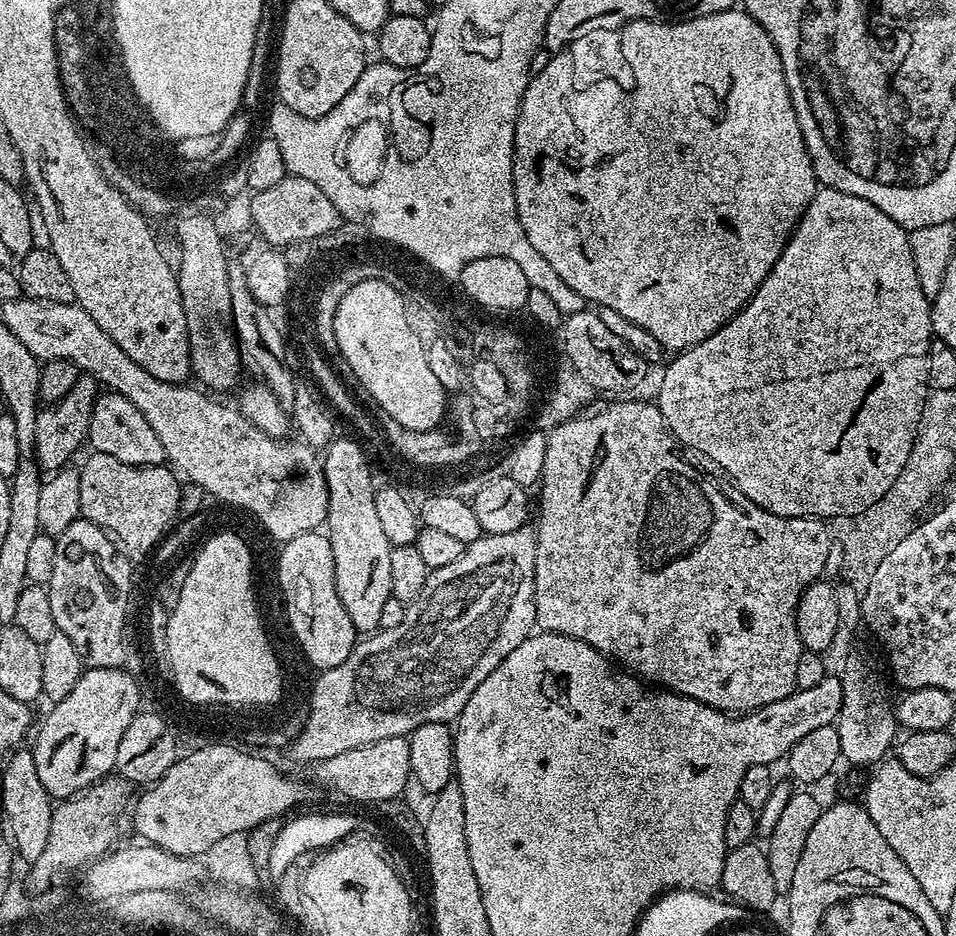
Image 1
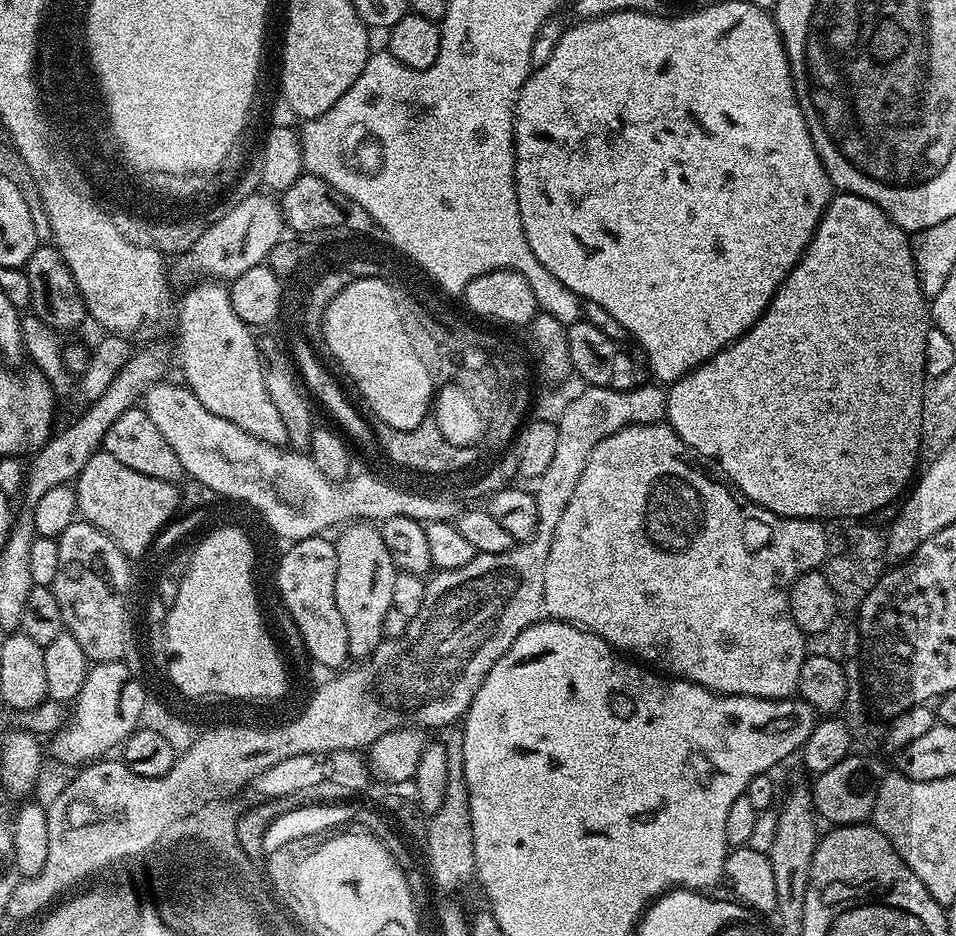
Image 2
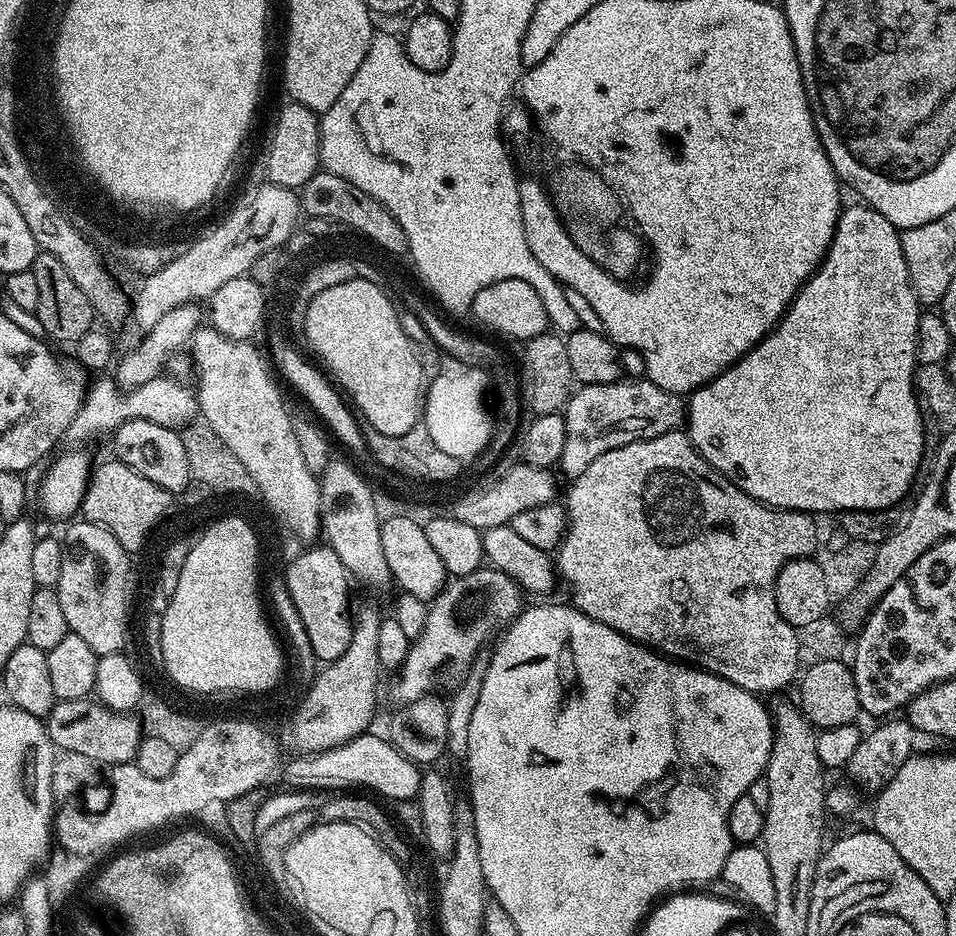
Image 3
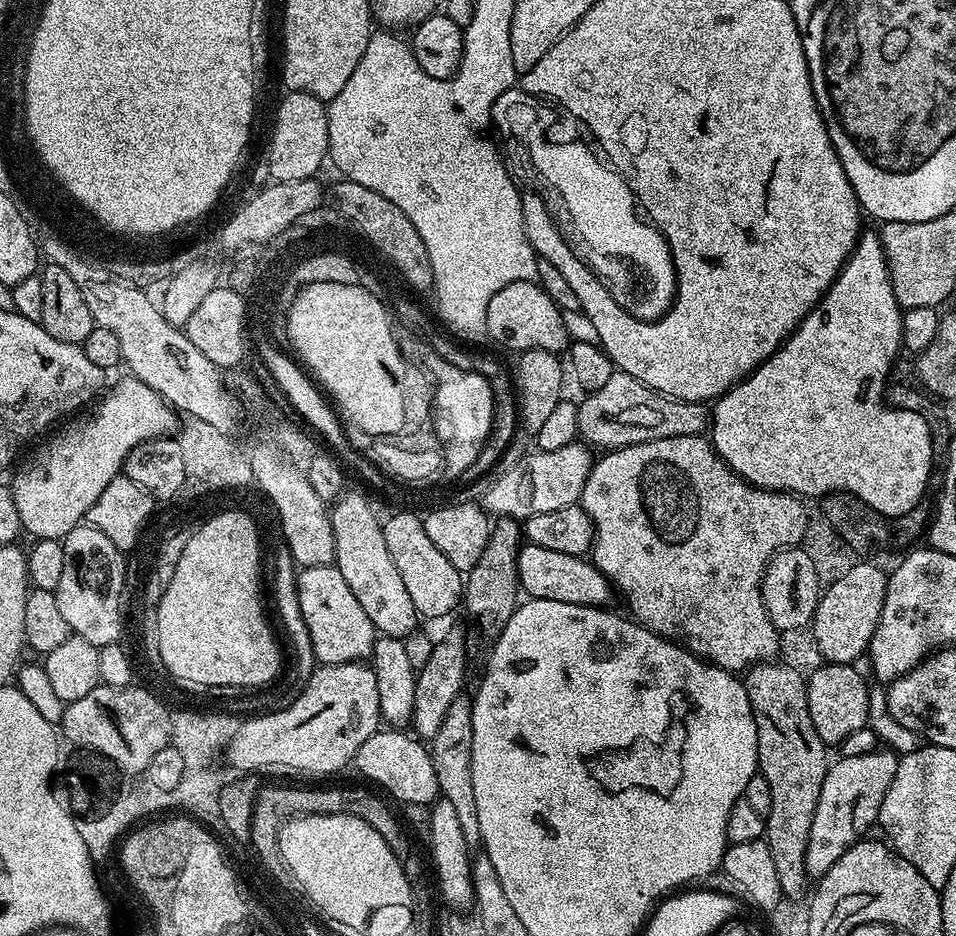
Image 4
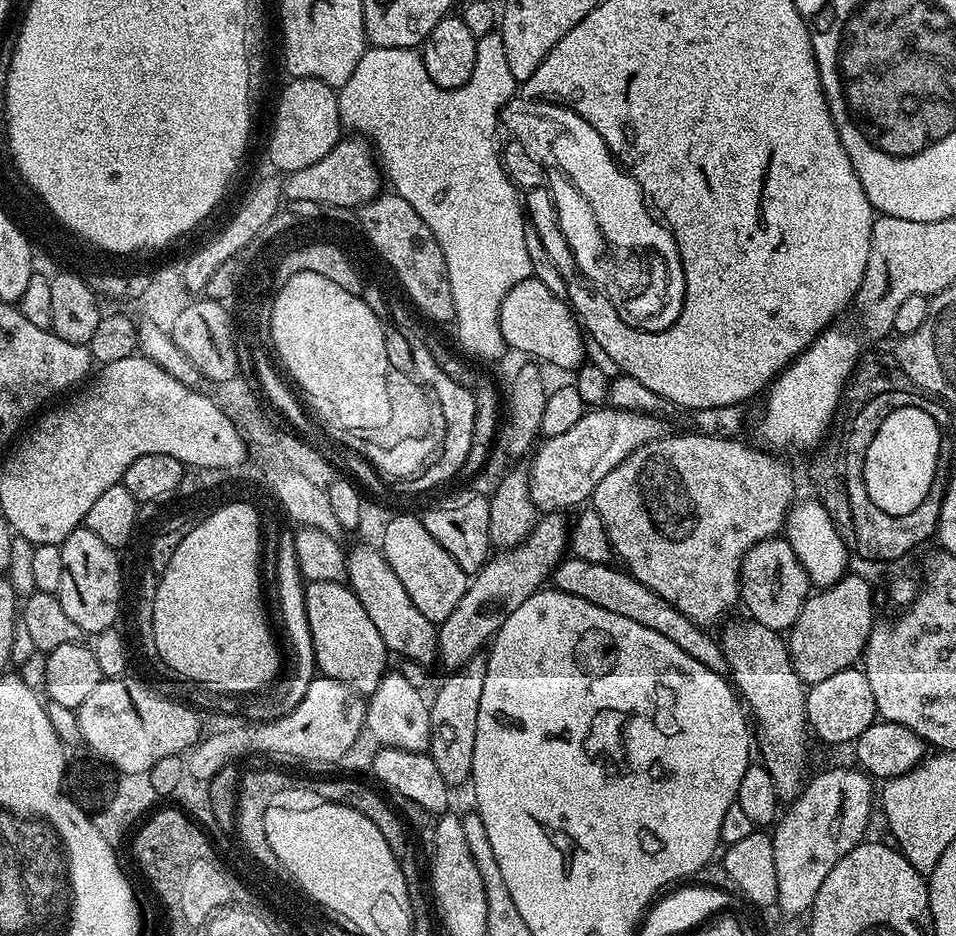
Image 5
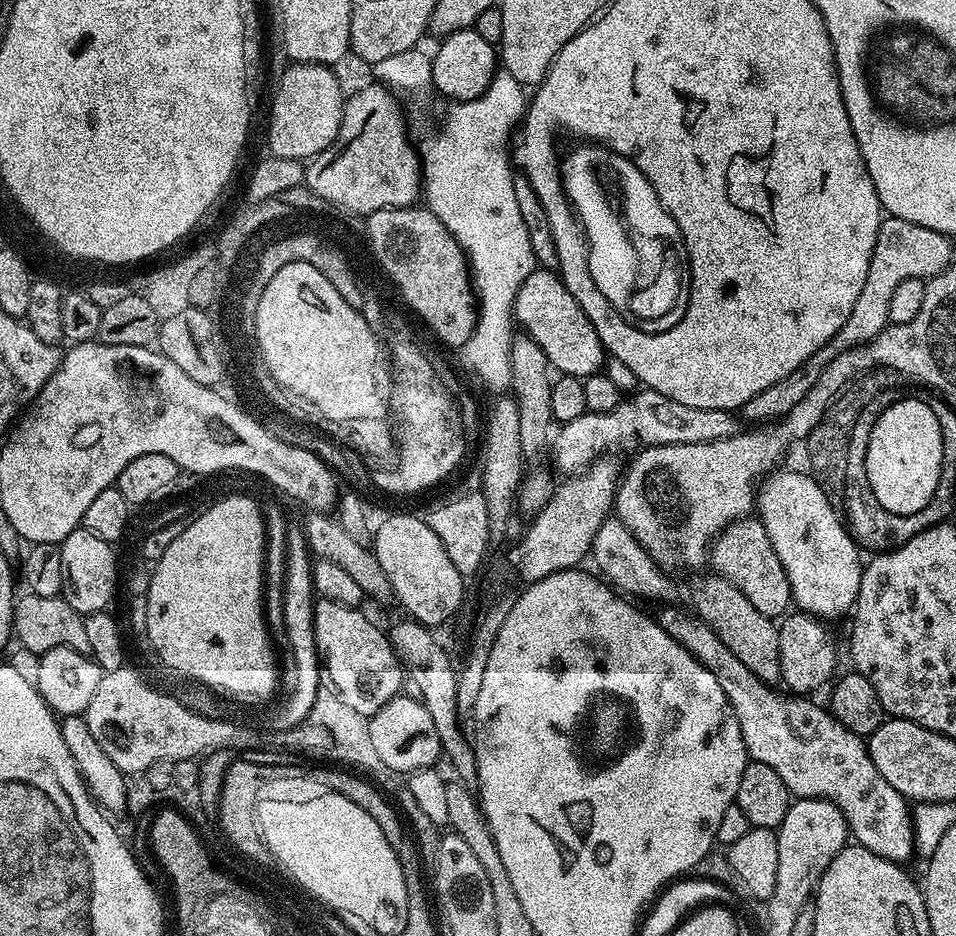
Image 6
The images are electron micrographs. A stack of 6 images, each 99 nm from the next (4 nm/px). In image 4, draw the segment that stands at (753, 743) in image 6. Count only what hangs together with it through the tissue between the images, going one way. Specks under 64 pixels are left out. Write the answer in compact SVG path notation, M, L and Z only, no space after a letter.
M525 543L516 559L519 587L525 597L550 602L570 602L574 606L604 608L614 597L612 583L598 570L591 559L570 554L558 554L558 550L546 550L542 546Z

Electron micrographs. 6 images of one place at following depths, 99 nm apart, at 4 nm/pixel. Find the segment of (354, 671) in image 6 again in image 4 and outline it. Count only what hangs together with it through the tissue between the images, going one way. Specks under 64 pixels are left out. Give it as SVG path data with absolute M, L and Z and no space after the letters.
M335 566L300 568L296 593L306 630L310 634L312 655L320 664L354 664L371 657L377 630Z

